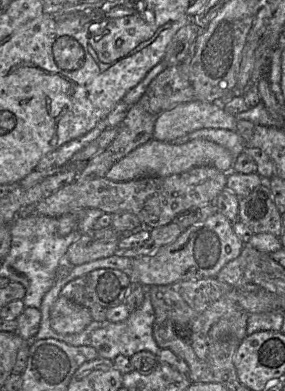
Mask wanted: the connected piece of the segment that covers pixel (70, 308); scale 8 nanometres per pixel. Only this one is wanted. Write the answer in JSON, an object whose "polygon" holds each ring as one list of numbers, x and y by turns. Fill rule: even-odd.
{"polygon":[[60,296,50,311,51,328,63,335,82,332,91,322,89,309]]}

